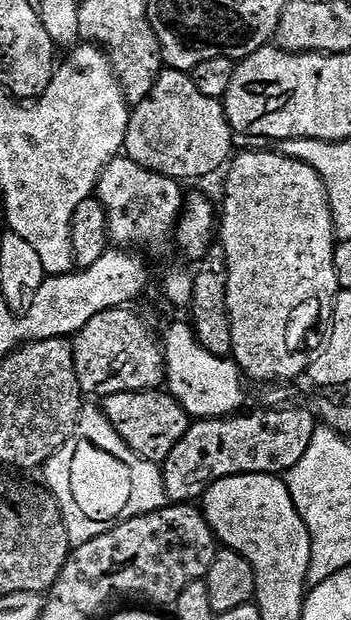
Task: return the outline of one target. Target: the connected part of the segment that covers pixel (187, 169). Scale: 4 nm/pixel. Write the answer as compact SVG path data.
M165 68L145 93L148 94L137 105L135 102L131 110L124 140L123 152L134 164L146 167L151 173L166 175L177 183L192 181L195 177L208 177L211 173L218 172L220 168L223 170L229 164L234 153L234 148L232 149L234 130L228 124L228 116L224 113L223 104L210 99L210 95L202 95L202 91L194 87L191 76L187 72Z

